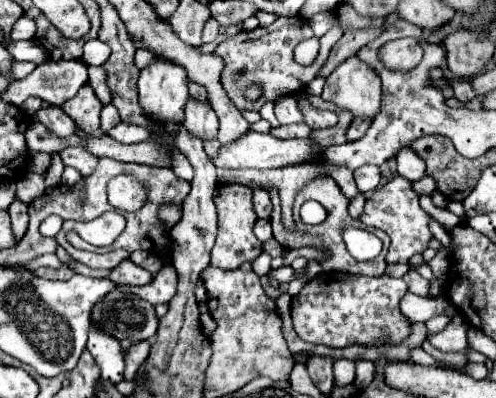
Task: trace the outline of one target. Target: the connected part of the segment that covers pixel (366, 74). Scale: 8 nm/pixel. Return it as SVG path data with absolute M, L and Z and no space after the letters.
M351 56L327 76L321 96L323 100L335 102L339 108L353 112L355 116L373 118L379 114L381 78L363 60Z

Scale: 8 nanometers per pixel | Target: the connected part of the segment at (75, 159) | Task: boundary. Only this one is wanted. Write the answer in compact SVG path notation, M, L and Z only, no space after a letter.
M65 148L59 152L59 156L65 166L79 170L83 176L91 176L99 162L99 158L93 156L91 152L87 152L85 148Z

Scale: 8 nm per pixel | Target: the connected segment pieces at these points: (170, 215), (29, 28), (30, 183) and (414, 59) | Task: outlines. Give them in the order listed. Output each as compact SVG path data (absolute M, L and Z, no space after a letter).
M171 204L161 206L159 208L159 220L163 222L163 226L169 226L169 230L171 230L181 220L181 208L171 206Z
M21 16L15 24L13 24L13 30L11 30L11 40L31 40L35 34L35 22L31 22L29 18Z
M27 172L19 182L17 182L17 198L23 198L23 204L31 204L35 198L39 198L45 190L45 176Z
M401 38L393 40L381 50L383 64L393 70L411 70L423 58L423 48L417 38Z

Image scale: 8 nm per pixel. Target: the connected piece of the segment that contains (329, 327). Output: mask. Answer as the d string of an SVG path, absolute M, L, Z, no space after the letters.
M323 272L309 280L303 290L293 298L291 302L291 318L293 328L299 334L301 340L309 344L325 344L331 348L345 348L351 344L371 344L381 336L387 336L389 342L401 342L409 336L411 324L399 310L399 300L407 292L407 286L401 278L391 276L379 276L379 278L363 278L363 276L351 276L351 274L335 274L335 272Z

